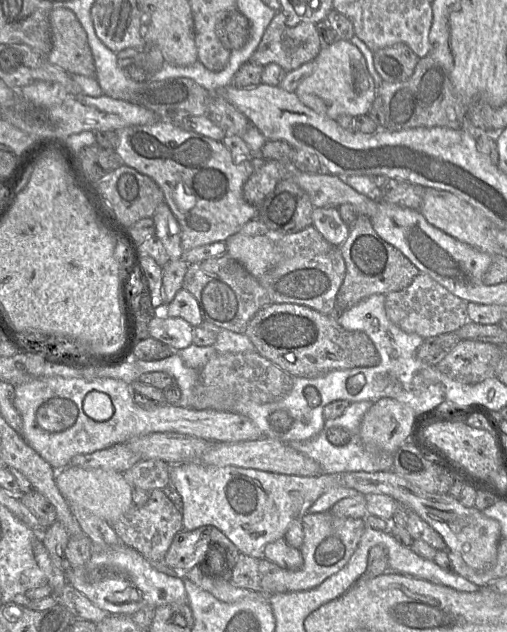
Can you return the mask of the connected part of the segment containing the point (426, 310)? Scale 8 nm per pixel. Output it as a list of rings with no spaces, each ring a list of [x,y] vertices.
[[[419,273],[405,289],[385,295],[387,317],[404,332],[418,334],[424,339],[460,329],[468,322],[467,305],[467,301],[424,273]]]

